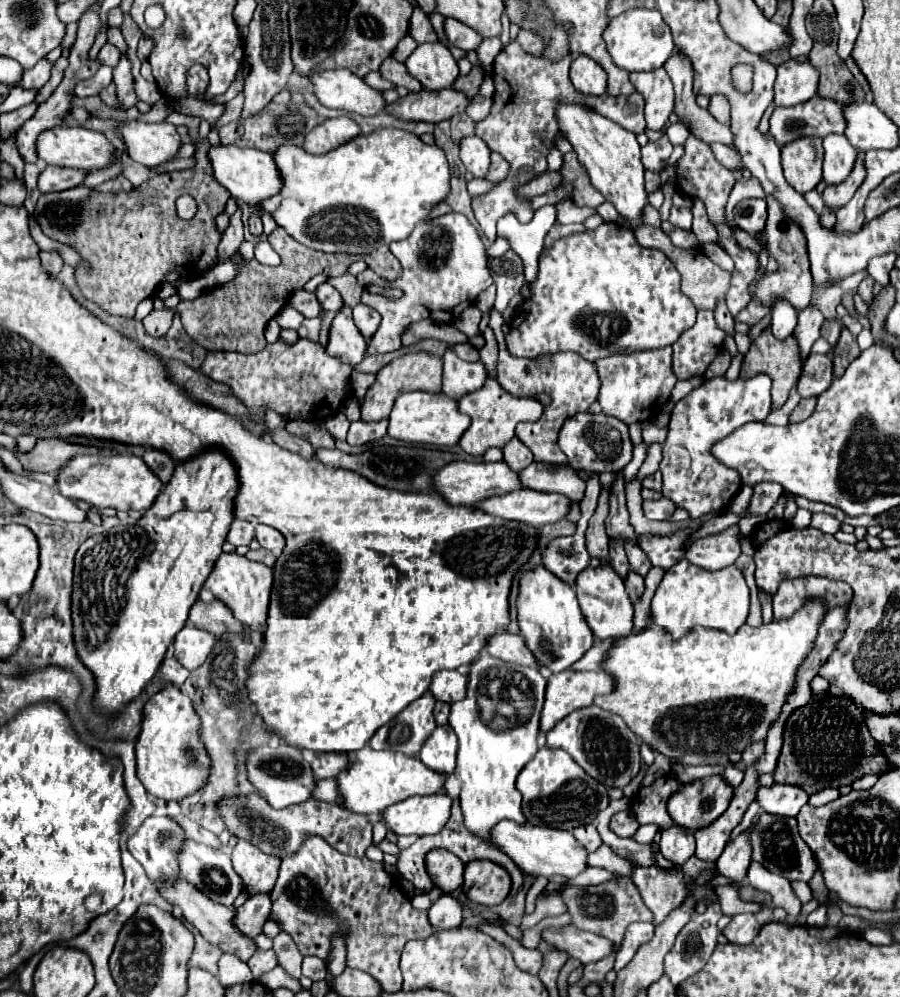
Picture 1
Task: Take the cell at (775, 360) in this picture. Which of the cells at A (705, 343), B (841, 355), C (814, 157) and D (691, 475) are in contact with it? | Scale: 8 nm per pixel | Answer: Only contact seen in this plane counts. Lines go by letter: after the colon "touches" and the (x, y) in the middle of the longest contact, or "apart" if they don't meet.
A: apart
B: apart
C: apart
D: touches (770, 385)

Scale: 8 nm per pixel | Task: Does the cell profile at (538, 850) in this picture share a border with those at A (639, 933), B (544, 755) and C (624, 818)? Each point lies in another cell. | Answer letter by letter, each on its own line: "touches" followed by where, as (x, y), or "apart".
A: apart
B: touches (548, 826)
C: apart

